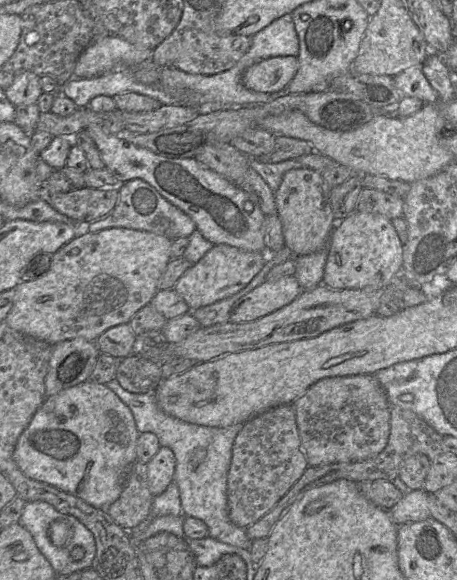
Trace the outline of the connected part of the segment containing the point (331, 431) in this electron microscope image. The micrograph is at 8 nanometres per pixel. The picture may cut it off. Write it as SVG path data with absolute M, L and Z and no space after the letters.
M373 375L324 378L292 404L301 448L311 467L364 461L386 447L390 434L390 405Z

